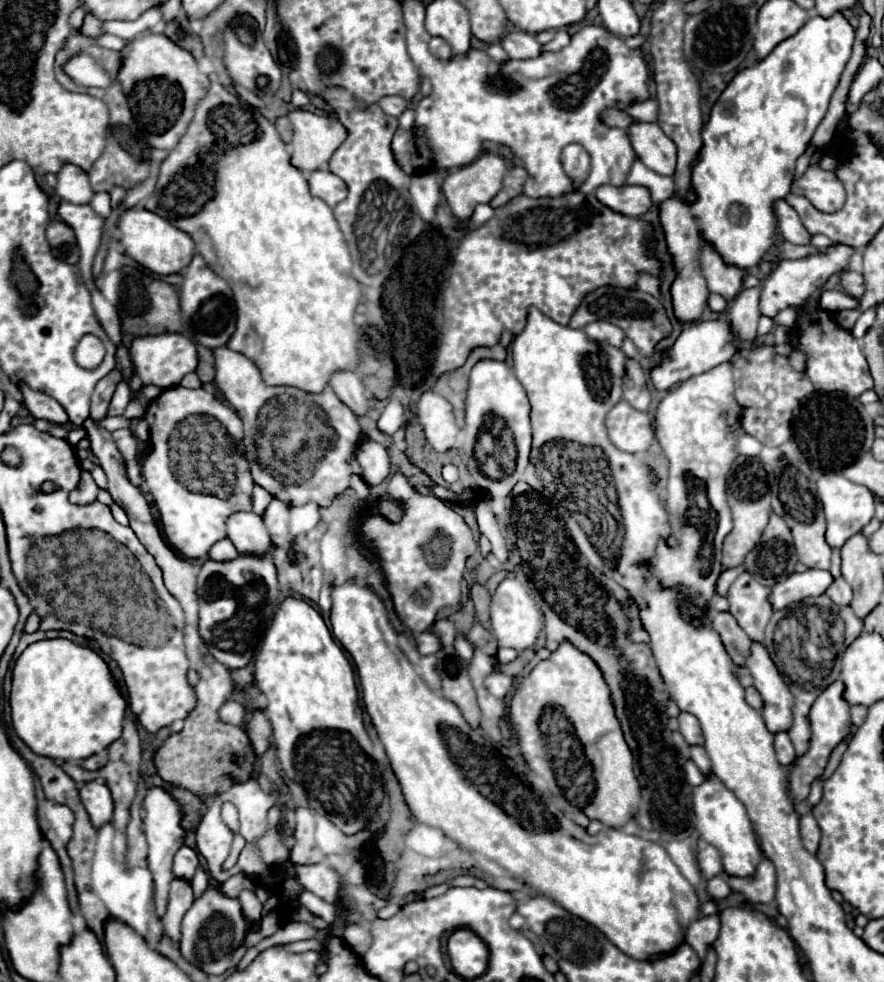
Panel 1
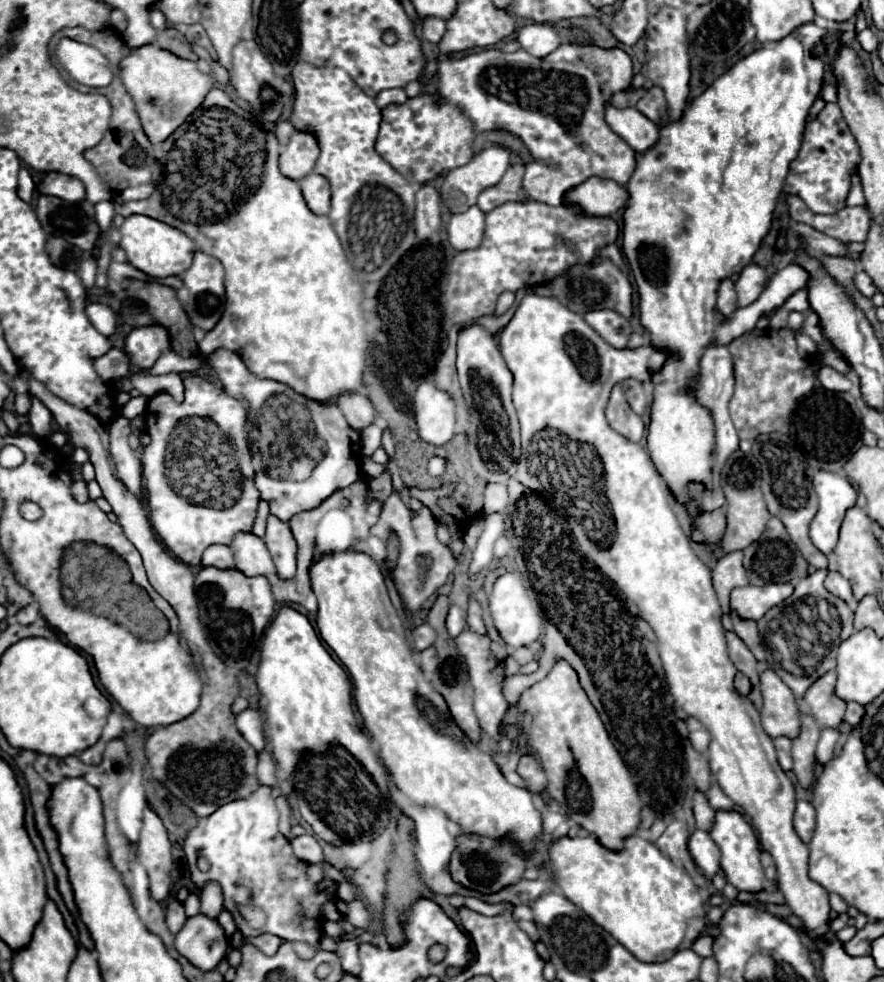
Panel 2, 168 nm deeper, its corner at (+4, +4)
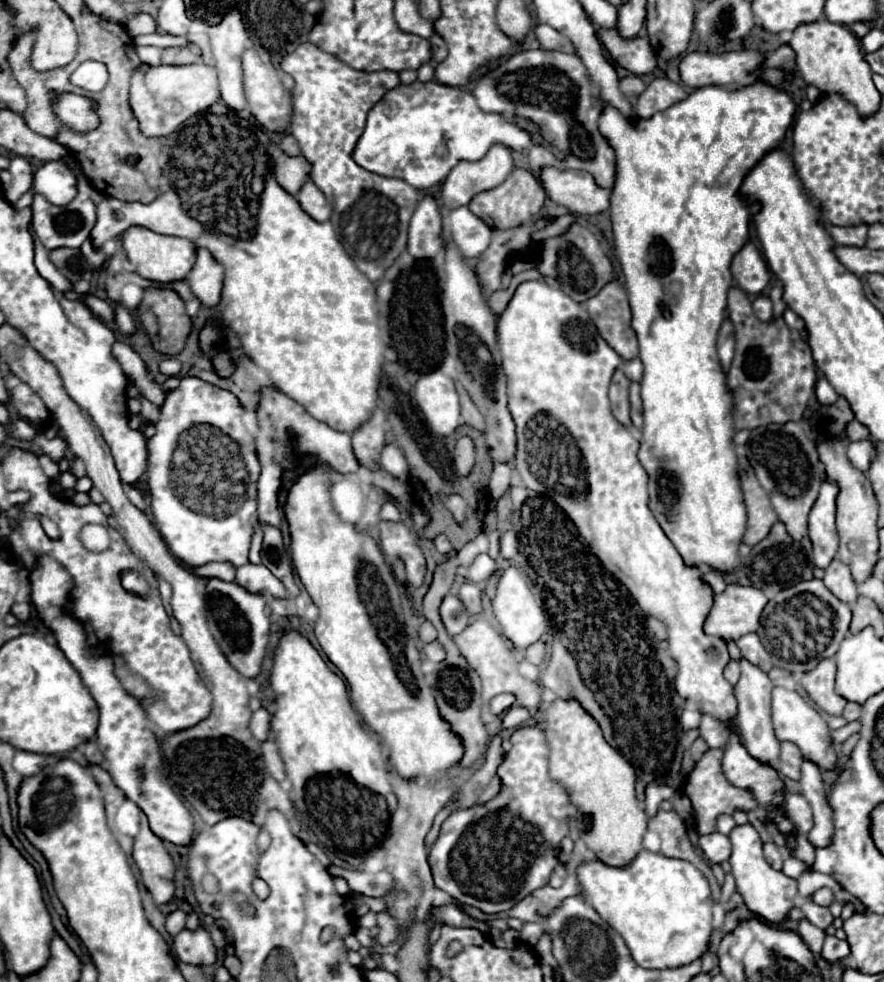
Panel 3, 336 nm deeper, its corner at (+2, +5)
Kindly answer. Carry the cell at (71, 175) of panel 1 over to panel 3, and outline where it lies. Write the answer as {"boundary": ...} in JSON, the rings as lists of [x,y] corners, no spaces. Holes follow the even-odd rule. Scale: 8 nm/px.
{"boundary":[[[47,162],[35,172],[33,192],[43,194],[55,206],[67,206],[77,194],[75,174],[61,162]]]}

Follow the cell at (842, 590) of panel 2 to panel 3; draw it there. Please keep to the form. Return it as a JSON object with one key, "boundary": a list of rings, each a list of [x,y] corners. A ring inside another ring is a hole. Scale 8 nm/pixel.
{"boundary":[[[833,560],[827,568],[825,568],[825,576],[823,576],[825,586],[845,604],[853,604],[857,600],[857,584],[849,572],[849,566],[843,564],[841,560]]]}

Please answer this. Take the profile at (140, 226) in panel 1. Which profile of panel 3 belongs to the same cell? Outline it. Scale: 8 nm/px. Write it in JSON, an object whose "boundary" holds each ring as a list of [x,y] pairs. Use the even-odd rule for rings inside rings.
{"boundary":[[[133,226],[121,236],[121,242],[123,242],[129,262],[135,264],[137,274],[147,280],[153,280],[153,282],[169,284],[169,282],[185,280],[195,264],[195,244],[187,238],[163,236],[163,234],[155,234],[155,232],[147,230],[147,228]]]}

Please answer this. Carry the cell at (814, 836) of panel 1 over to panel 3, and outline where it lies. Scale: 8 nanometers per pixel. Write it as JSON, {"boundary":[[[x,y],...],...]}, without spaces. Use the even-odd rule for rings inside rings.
{"boundary":[[[787,794],[785,796],[785,810],[789,812],[789,818],[799,828],[801,834],[807,834],[813,826],[813,810],[809,802],[801,794]]]}

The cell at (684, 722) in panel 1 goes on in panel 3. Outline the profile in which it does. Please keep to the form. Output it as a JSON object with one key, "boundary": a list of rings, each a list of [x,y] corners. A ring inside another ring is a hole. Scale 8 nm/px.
{"boundary":[[[703,714],[699,732],[701,732],[701,736],[705,738],[705,742],[709,744],[709,748],[723,748],[723,746],[729,742],[729,738],[731,738],[733,732],[739,734],[739,740],[743,742],[741,730],[737,728],[735,720],[731,720],[731,722],[721,722],[721,720],[717,720],[717,718],[709,716],[709,714]]]}

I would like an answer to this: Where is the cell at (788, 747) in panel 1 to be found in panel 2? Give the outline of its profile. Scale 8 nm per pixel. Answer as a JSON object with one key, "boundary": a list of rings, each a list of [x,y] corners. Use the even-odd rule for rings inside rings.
{"boundary":[[[775,737],[773,739],[775,749],[777,749],[777,761],[783,767],[783,771],[789,771],[793,761],[791,761],[791,739],[787,737]]]}

